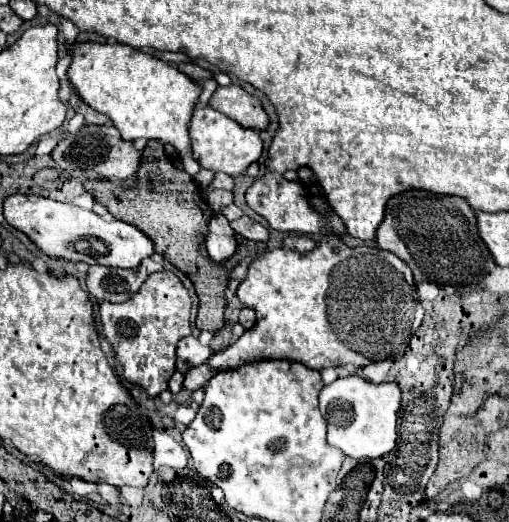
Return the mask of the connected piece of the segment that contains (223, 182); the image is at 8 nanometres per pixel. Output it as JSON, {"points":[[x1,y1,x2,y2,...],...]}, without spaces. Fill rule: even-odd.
{"points":[[215,173,207,189,233,189,233,177,227,177,225,173]]}

